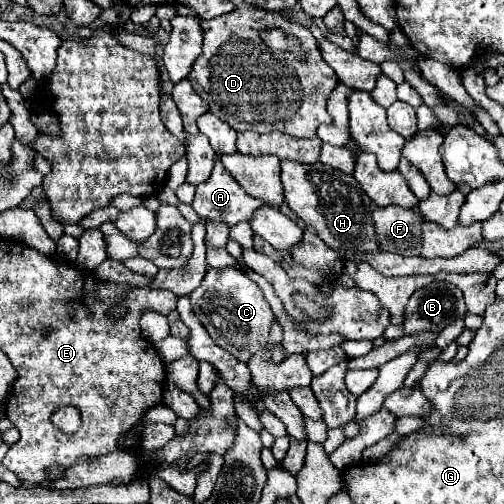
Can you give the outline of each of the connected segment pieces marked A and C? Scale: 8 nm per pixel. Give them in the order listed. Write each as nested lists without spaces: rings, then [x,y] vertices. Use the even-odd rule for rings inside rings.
[[[217,159],[211,177],[197,185],[191,207],[201,219],[215,219],[225,221],[227,225],[235,225],[239,221],[249,221],[253,211],[265,207],[265,201],[247,195]]]
[[[233,267],[209,269],[203,283],[189,295],[189,301],[211,339],[237,361],[247,363],[255,353],[269,345],[269,331],[275,323],[275,315],[257,283],[253,283],[245,271]]]

